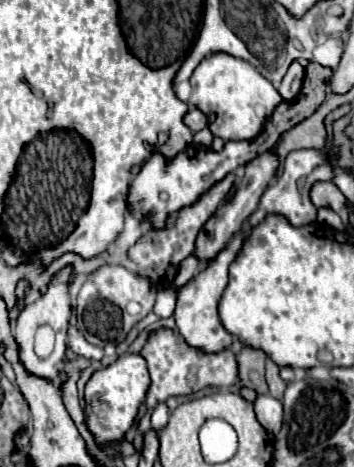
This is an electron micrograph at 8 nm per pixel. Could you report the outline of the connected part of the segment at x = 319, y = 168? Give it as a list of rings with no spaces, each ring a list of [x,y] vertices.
[[[295,150],[287,156],[287,166],[283,170],[283,176],[269,186],[263,196],[257,212],[249,218],[249,228],[259,224],[267,214],[283,214],[293,226],[305,226],[317,220],[317,208],[309,200],[309,188],[317,180],[331,180],[333,178],[333,158],[327,156],[323,150]]]

